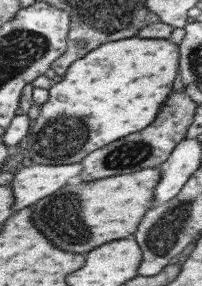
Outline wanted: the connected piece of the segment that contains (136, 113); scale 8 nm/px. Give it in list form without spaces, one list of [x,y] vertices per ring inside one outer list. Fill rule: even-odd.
[[[138,36],[133,38],[121,39],[118,41],[110,41],[94,51],[90,51],[86,57],[82,57],[80,61],[76,61],[72,67],[70,67],[70,73],[66,77],[61,77],[52,83],[49,89],[50,99],[43,103],[41,106],[40,117],[35,120],[36,123],[32,125],[27,137],[26,151],[27,155],[36,164],[44,165],[70,165],[75,163],[80,163],[89,156],[90,153],[104,147],[104,145],[110,145],[122,137],[128,137],[130,133],[136,133],[136,131],[142,131],[142,129],[148,128],[151,124],[154,124],[156,118],[158,118],[158,113],[162,109],[162,105],[168,101],[170,93],[172,93],[172,87],[174,87],[174,81],[178,77],[178,73],[181,69],[181,49],[176,43],[168,39],[144,39]]]

